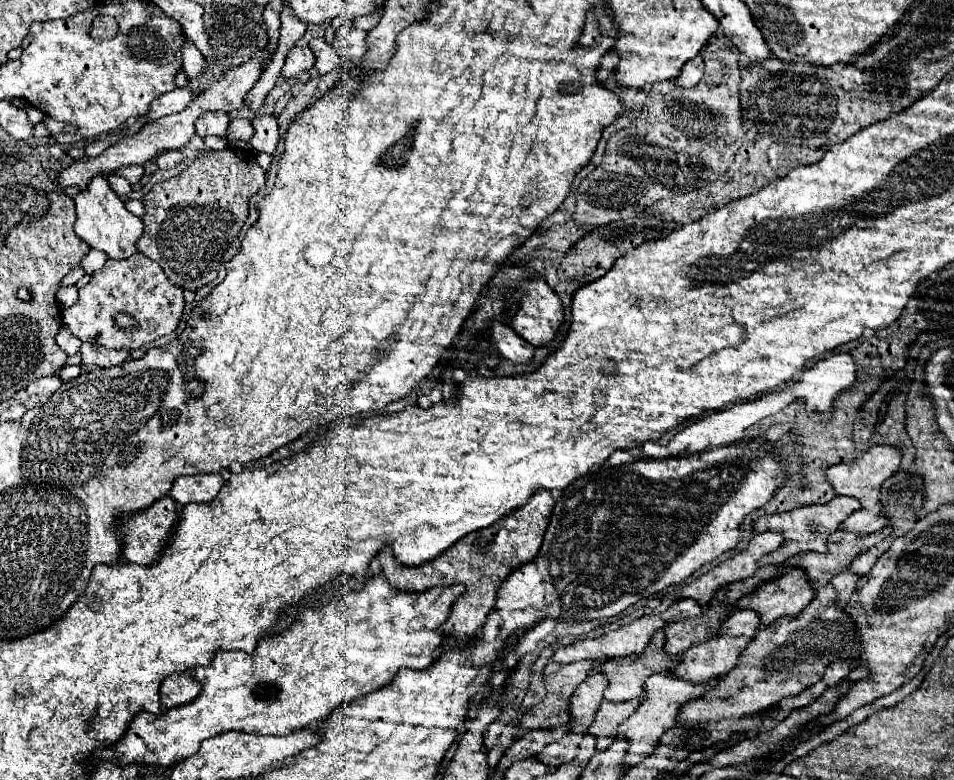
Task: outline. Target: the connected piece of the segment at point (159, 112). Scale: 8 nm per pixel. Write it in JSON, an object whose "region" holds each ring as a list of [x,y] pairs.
{"region":[[[175,89],[175,91],[169,91],[165,93],[163,97],[155,99],[149,107],[149,111],[145,113],[145,119],[147,123],[149,121],[157,121],[165,115],[173,115],[173,113],[179,113],[181,109],[185,109],[189,105],[189,101],[197,95],[197,91],[191,91],[191,89]]]}

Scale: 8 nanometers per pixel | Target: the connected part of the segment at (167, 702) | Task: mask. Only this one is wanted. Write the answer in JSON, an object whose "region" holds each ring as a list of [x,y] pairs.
{"region":[[[175,673],[161,683],[161,703],[163,707],[185,705],[193,701],[199,695],[199,691],[201,691],[199,683],[189,673],[179,673],[179,675]]]}

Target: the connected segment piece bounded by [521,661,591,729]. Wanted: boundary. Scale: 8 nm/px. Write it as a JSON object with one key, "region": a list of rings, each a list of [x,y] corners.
{"region":[[[579,661],[569,665],[549,663],[543,671],[543,683],[547,689],[547,695],[541,703],[531,707],[521,723],[533,729],[555,729],[561,725],[567,725],[569,711],[567,701],[577,689],[577,685],[589,675],[591,663]]]}

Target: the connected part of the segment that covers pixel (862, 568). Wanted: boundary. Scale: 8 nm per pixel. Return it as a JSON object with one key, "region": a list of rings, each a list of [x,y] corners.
{"region":[[[877,545],[877,547],[873,547],[871,551],[867,551],[867,553],[863,553],[863,555],[859,555],[857,559],[853,559],[851,561],[851,571],[857,571],[861,577],[863,575],[867,575],[871,569],[873,569],[873,565],[875,565],[875,561],[881,557],[881,553],[883,553],[883,545]]]}

